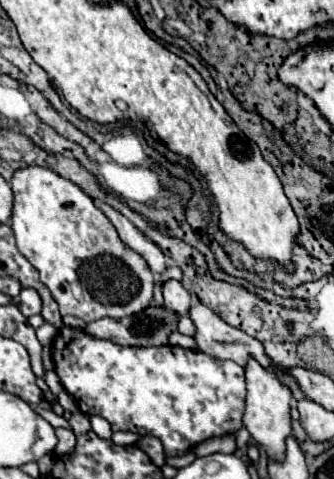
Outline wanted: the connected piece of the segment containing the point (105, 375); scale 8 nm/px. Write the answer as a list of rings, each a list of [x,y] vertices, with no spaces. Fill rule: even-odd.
[[[63,326],[53,340],[53,362],[63,388],[75,398],[83,414],[105,418],[115,432],[121,430],[159,438],[167,456],[185,456],[193,446],[211,438],[235,434],[243,426],[245,370],[231,360],[217,360],[199,350],[185,350],[169,344],[123,348],[109,340],[95,340],[83,330]]]

